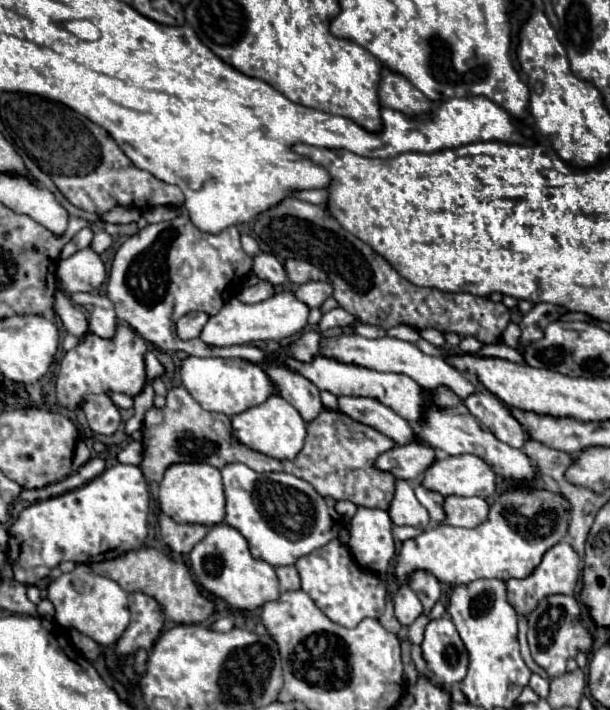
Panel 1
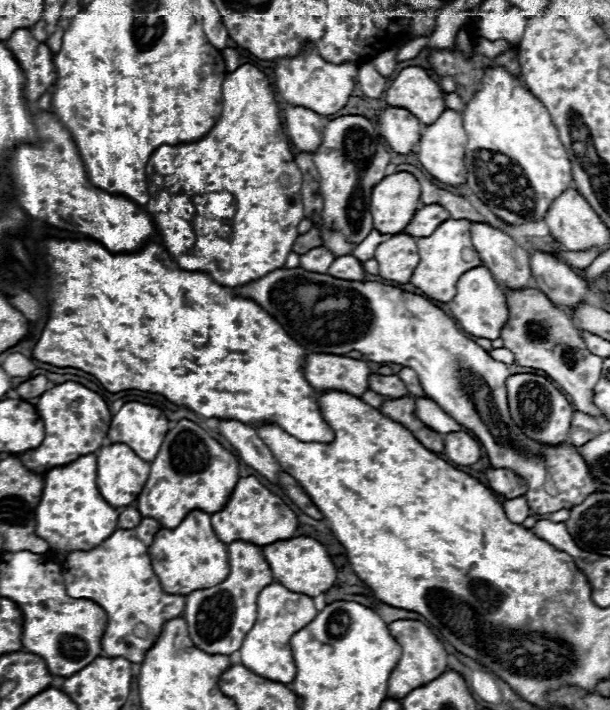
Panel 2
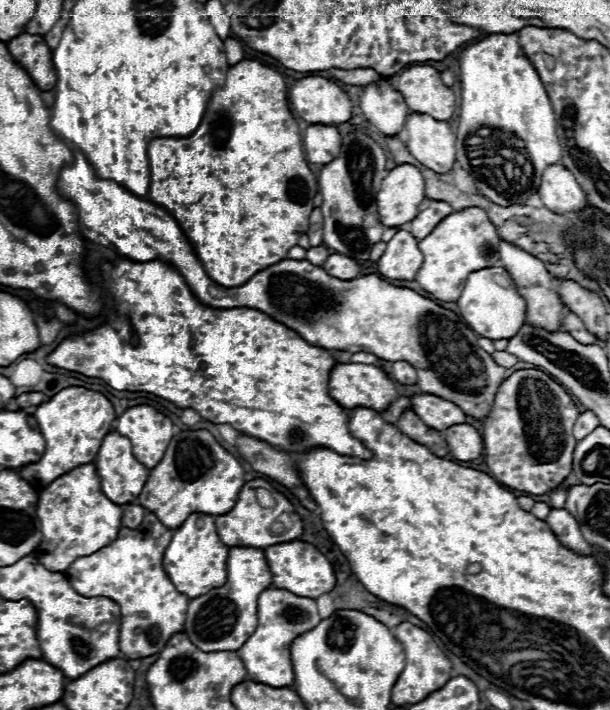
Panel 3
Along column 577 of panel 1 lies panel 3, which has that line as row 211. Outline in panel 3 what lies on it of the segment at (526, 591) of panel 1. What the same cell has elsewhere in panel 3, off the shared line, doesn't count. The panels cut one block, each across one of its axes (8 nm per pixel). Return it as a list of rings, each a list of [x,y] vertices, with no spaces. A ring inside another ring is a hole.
[[[560,164],[546,168],[546,174],[542,176],[540,194],[544,206],[554,214],[578,214],[586,206],[586,194],[578,186],[574,174],[570,174],[570,170]]]

